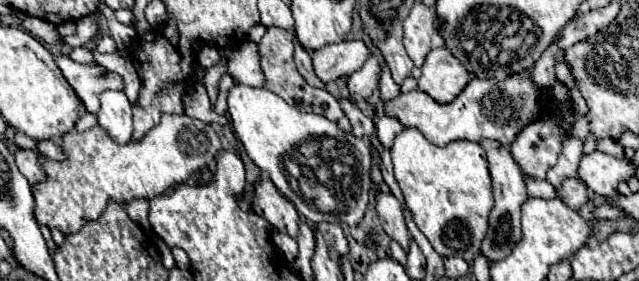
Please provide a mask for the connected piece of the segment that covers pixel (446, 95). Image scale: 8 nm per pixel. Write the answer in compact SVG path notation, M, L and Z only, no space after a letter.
M441 47L427 55L421 67L419 89L439 103L449 103L463 91L469 79L471 75L465 65L447 47Z

